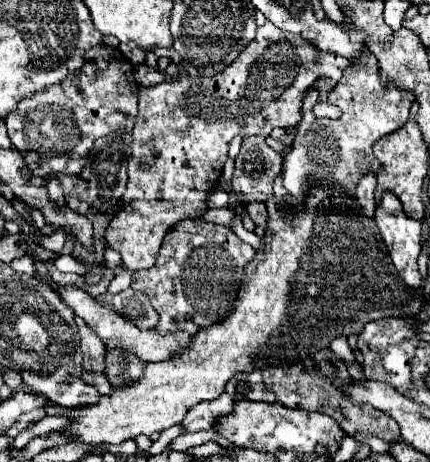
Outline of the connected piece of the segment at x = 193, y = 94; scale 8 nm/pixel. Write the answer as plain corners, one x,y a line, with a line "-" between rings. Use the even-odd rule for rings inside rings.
266,22
258,28
256,38
248,42
237,58
212,78
180,76
156,86
140,88
138,116
134,124
132,156
128,160
128,188
122,196
122,210
106,228
106,242
122,256
122,266
130,272
152,268
164,234
180,220
198,218
206,208
208,192
218,186
228,146
234,136
268,136
274,128
296,126
302,118
302,98
312,82
326,72
320,64
320,52
304,38
294,36

